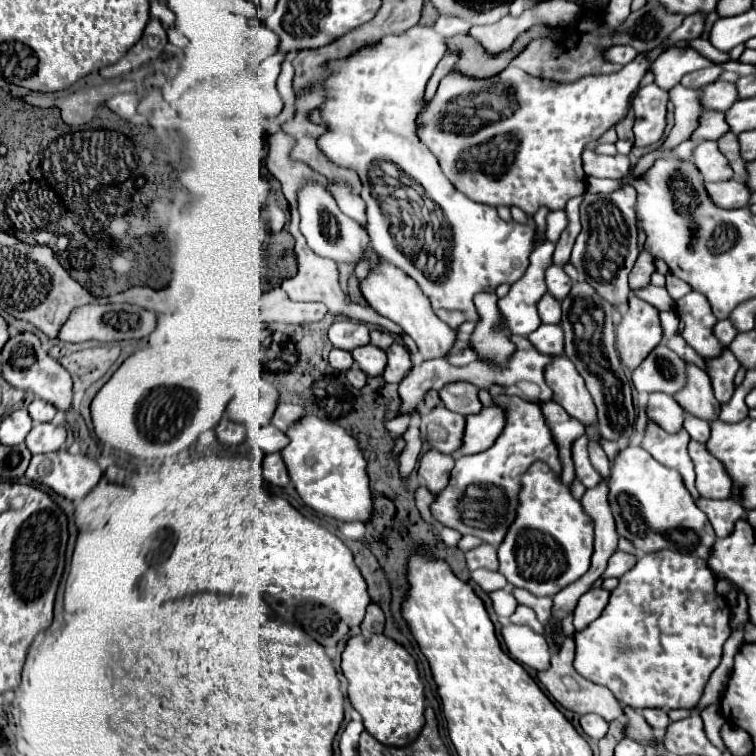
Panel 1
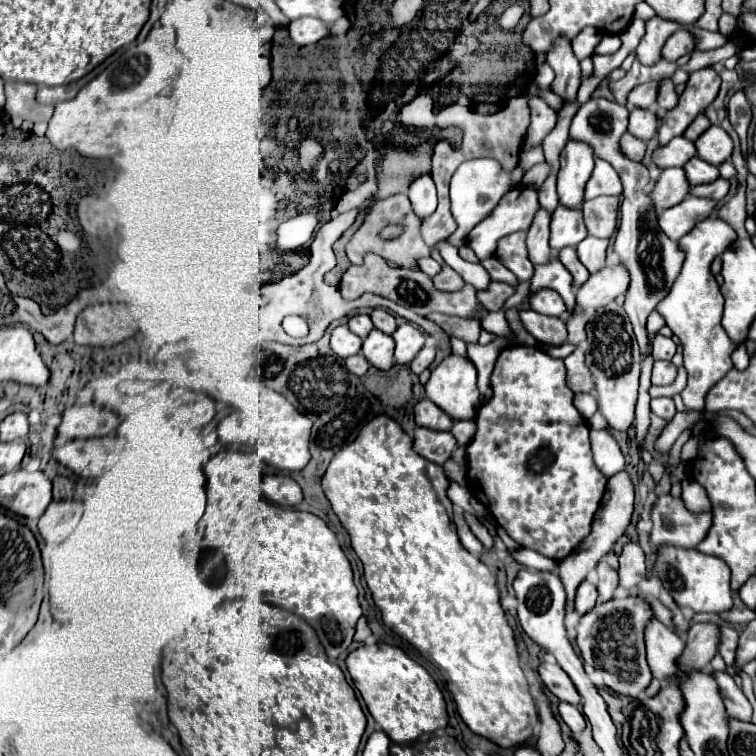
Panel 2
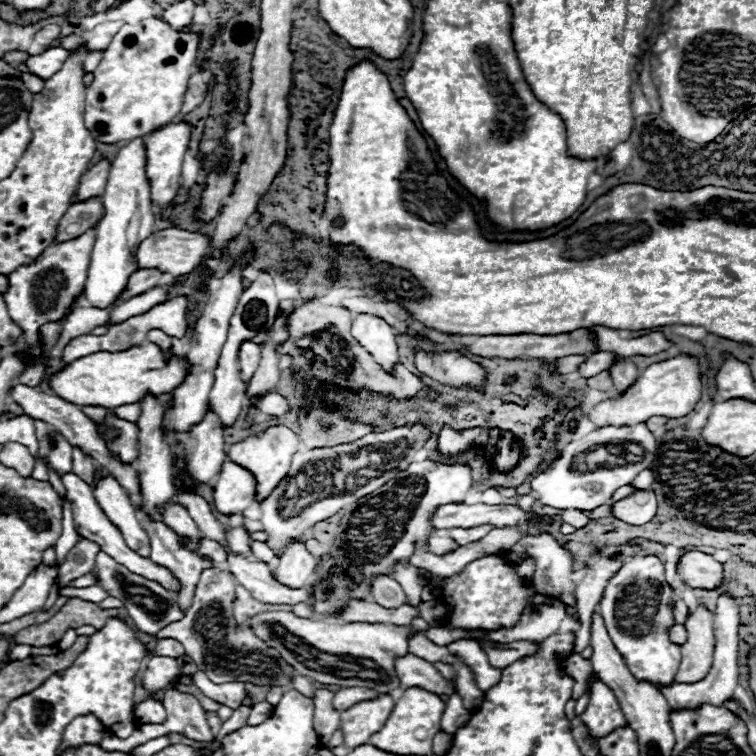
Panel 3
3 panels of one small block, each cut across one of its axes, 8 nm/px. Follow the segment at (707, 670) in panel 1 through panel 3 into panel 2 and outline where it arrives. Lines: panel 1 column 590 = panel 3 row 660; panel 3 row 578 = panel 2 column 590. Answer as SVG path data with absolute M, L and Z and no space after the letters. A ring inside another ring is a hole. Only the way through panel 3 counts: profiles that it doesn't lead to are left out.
M640 596L612 598L608 602L596 604L590 612L580 616L576 626L576 644L580 648L580 656L586 664L602 670L604 684L616 694L638 696L642 690L650 686L652 672L646 664L644 650L644 630L654 618L650 604Z

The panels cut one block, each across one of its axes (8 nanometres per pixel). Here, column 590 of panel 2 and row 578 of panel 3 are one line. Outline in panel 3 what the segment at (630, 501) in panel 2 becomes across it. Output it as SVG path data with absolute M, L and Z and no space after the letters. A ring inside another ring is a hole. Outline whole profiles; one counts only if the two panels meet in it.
M542 534L542 536L524 536L520 542L516 542L508 552L506 558L510 562L520 562L524 558L532 558L536 564L536 570L532 574L532 582L534 588L538 590L538 594L544 596L554 596L554 598L562 598L564 602L568 602L570 606L574 606L574 582L570 580L572 574L572 556L570 552L566 552L550 534Z

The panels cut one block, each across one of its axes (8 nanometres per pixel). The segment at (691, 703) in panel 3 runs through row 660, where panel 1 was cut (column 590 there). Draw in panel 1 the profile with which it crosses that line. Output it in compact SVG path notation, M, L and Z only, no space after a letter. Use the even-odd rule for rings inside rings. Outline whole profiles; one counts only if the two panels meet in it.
M582 714L580 726L582 726L584 734L594 738L594 740L600 740L608 732L608 722L598 714Z

